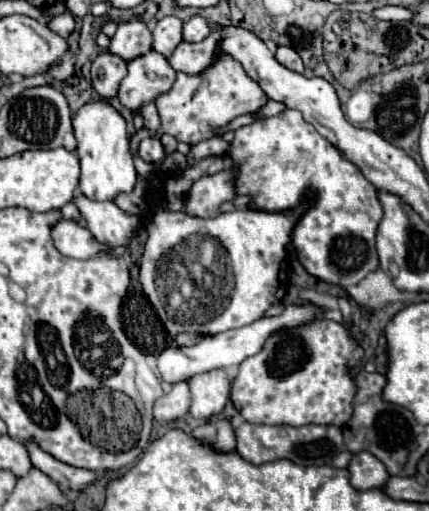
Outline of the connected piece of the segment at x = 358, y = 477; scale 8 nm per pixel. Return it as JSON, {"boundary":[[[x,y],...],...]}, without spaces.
{"boundary":[[[356,452],[348,466],[350,472],[350,484],[356,490],[370,490],[370,488],[384,488],[388,480],[388,472],[376,456],[370,452]]]}

